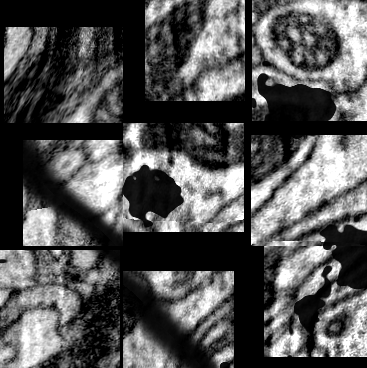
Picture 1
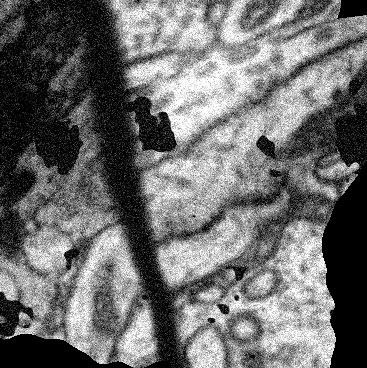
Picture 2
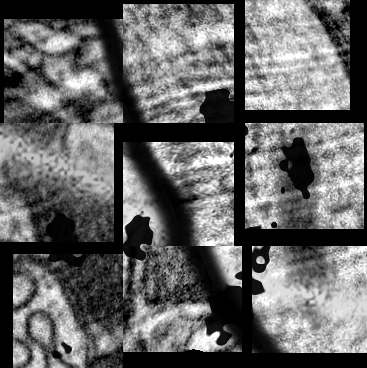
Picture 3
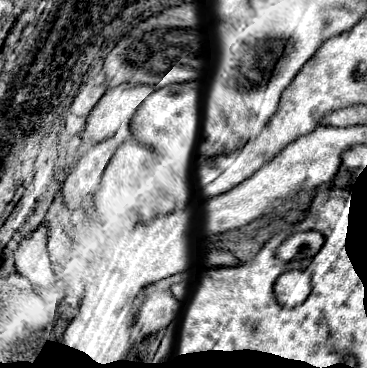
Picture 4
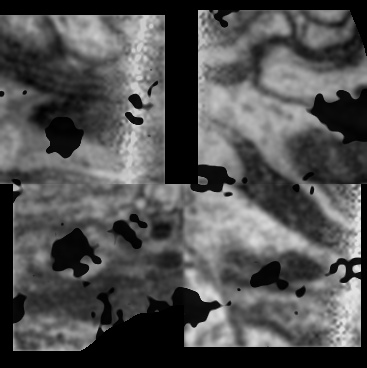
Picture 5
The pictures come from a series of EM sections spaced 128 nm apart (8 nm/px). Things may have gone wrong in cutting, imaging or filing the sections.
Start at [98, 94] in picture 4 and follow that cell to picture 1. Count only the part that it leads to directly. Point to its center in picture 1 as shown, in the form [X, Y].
[61, 166]

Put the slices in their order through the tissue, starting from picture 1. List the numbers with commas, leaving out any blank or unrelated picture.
1, 4, 2, 5, 3

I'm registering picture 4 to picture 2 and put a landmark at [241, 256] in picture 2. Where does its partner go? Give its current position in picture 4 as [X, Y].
[249, 231]

